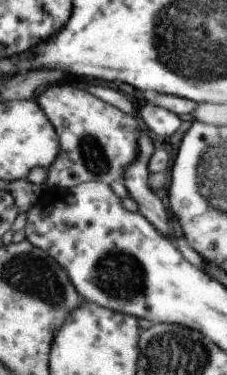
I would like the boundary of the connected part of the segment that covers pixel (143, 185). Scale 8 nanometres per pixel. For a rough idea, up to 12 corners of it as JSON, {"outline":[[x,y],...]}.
{"outline":[[138,136],[138,157],[124,172],[123,185],[138,213],[171,235],[164,201],[149,188],[147,163],[154,148]]}

